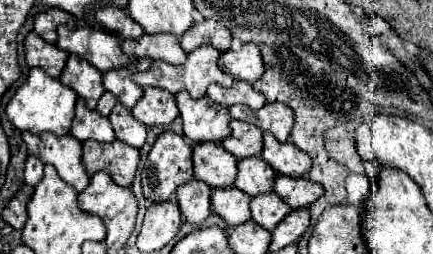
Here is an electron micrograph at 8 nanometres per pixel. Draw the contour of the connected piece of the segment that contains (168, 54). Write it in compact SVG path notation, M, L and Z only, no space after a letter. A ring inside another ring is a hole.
M160 33L160 35L142 35L140 39L124 39L122 49L134 57L150 57L162 59L170 65L182 65L186 61L186 53L180 47L176 35Z

